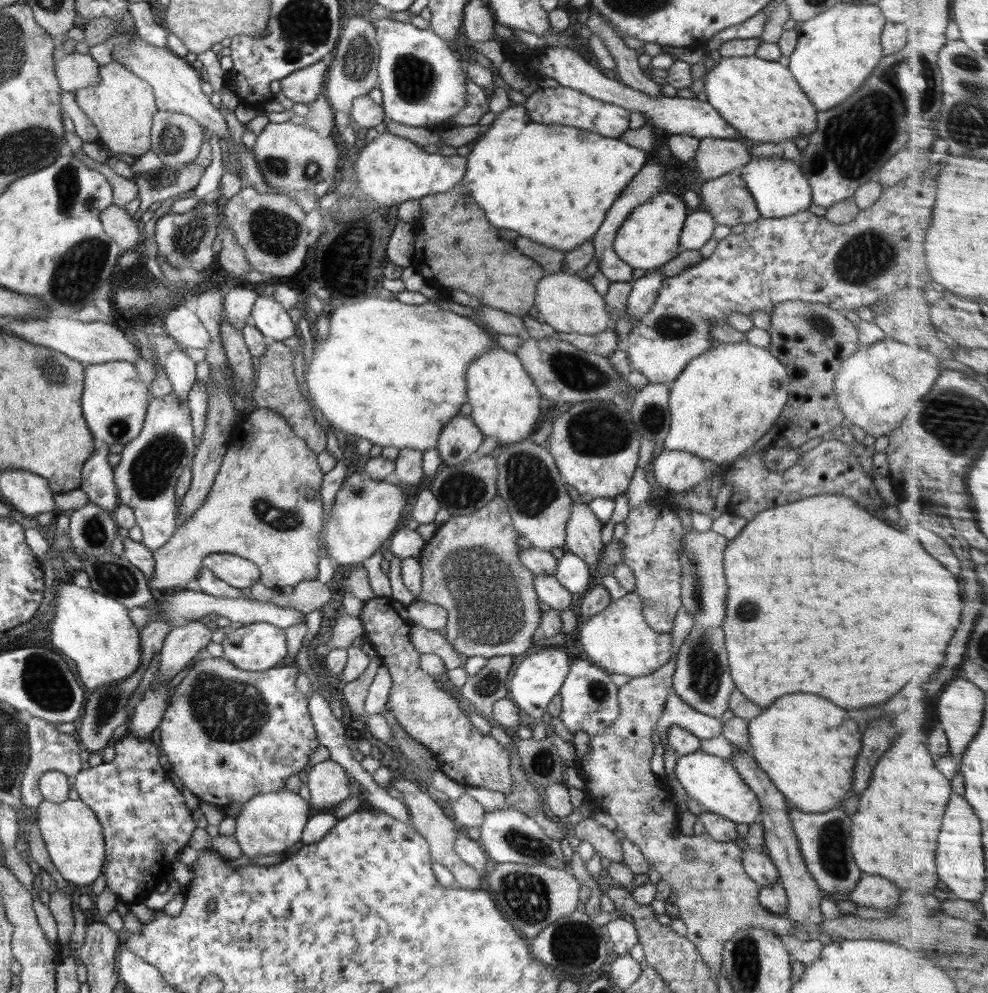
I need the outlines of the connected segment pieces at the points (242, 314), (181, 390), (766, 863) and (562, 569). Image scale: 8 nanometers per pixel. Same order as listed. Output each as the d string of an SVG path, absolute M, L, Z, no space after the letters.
M244 286L234 287L224 294L225 318L232 326L241 331L251 322L251 310L256 302L259 289L252 290Z
M181 348L170 352L163 360L163 366L168 380L170 380L173 392L176 393L178 400L186 404L188 392L192 385L197 382L196 379L196 362L185 353Z
M742 845L742 864L746 874L762 888L779 880L779 872L765 850Z
M565 553L557 560L554 576L558 583L572 594L585 594L590 589L590 568L574 554Z

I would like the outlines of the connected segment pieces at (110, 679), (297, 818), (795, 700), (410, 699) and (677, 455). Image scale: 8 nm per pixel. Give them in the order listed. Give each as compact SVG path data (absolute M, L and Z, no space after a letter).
M60 582L55 588L55 599L49 611L52 614L50 624L52 644L64 656L69 656L76 662L80 680L82 680L82 685L86 687L86 690L96 691L98 687L106 689L112 687L114 683L120 683L120 680L128 679L131 674L134 674L135 669L141 663L140 634L132 620L130 620L129 611L124 608L124 605L90 588L79 588L74 582L72 584Z
M284 786L284 790L270 790L253 796L242 805L236 819L236 840L241 854L253 858L267 854L282 853L292 844L301 840L306 823L310 818L309 801L304 800L298 792L292 792Z
M814 694L782 696L748 725L749 750L758 766L795 809L824 813L840 808L852 790L862 734L848 712Z
M393 597L370 598L364 602L359 620L363 625L364 635L370 641L372 648L378 653L382 664L388 668L392 680L392 687L385 706L394 715L396 722L414 740L428 748L436 758L438 766L454 782L463 786L479 786L508 794L513 787L513 776L510 772L510 751L500 745L492 735L483 735L468 719L464 704L456 693L446 693L435 685L434 678L424 672L420 666L420 653L411 641L410 631L412 623L408 618L406 607Z
M663 449L650 462L657 484L668 492L684 492L706 480L717 468L717 464L679 450Z

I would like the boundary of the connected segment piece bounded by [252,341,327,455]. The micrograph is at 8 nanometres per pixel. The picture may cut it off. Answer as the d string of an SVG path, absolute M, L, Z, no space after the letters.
M269 341L264 355L259 357L260 370L258 371L257 387L252 396L253 401L260 408L271 408L278 413L293 428L296 436L302 437L308 448L317 455L326 450L326 433L324 428L314 419L310 403L300 393L296 375L294 375L293 350L282 344L282 341Z

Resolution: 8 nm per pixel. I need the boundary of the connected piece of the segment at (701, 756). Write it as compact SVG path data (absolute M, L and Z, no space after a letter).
M702 750L679 755L675 774L687 796L700 803L704 811L718 814L732 823L748 826L760 820L761 806L757 796L748 788L729 759L710 755Z

